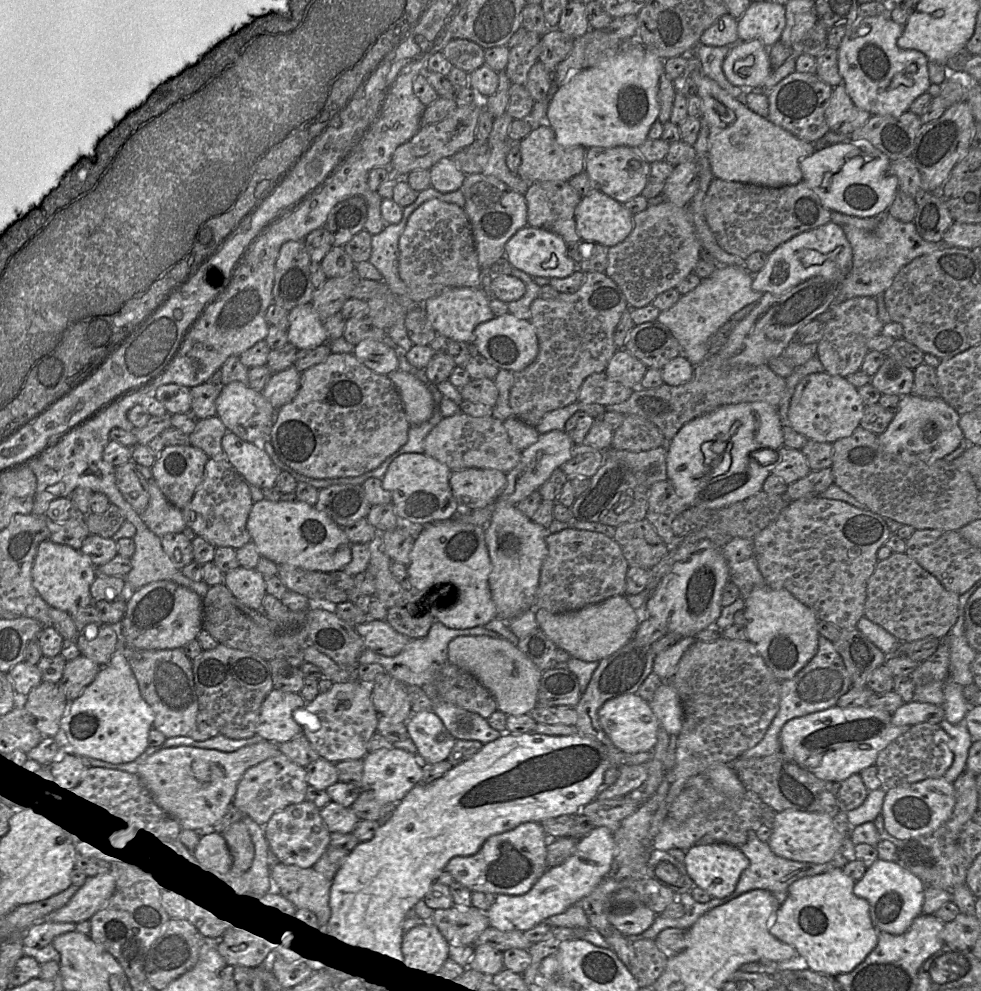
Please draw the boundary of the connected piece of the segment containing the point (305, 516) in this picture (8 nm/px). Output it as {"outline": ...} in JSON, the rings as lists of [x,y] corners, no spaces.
{"outline":[[[262,499],[253,504],[247,529],[260,556],[277,565],[293,565],[306,570],[333,573],[342,570],[351,560],[352,545],[343,528],[304,502]]]}

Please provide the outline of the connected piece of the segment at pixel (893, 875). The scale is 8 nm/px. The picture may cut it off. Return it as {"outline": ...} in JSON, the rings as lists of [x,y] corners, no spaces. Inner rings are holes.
{"outline":[[[877,859],[866,869],[863,877],[856,881],[854,894],[869,903],[873,925],[879,932],[902,934],[913,920],[922,913],[925,885],[901,862]]]}

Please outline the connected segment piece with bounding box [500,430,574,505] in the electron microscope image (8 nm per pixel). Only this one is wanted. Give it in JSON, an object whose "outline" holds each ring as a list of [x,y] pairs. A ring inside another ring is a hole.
{"outline":[[[552,430],[540,434],[538,440],[521,452],[520,460],[508,473],[506,473],[506,487],[501,493],[500,500],[511,505],[517,505],[530,495],[550,477],[552,472],[560,468],[569,458],[574,444],[563,430]]]}

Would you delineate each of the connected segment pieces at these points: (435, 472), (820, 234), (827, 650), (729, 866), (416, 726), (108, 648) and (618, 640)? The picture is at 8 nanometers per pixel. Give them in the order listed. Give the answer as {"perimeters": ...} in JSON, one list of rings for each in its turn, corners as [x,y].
{"perimeters":[[[[404,453],[390,463],[381,480],[383,488],[391,493],[391,503],[399,518],[429,525],[459,514],[459,505],[449,483],[451,472],[447,465],[424,453]]],[[[830,221],[792,237],[769,253],[764,267],[753,275],[752,288],[761,293],[782,293],[813,276],[848,274],[852,262],[853,251],[842,227]]],[[[819,635],[818,650],[813,658],[792,678],[780,682],[780,704],[763,738],[738,758],[769,756],[781,751],[780,734],[791,719],[825,710],[837,704],[838,699],[851,688],[851,680],[845,664],[833,642]]],[[[714,842],[686,850],[684,863],[695,886],[713,898],[724,898],[735,890],[749,859],[739,847]]],[[[433,710],[412,713],[406,727],[418,756],[426,763],[447,760],[456,739]]],[[[103,623],[98,630],[97,636],[89,639],[85,635],[85,628],[82,632],[77,632],[76,644],[80,654],[96,662],[100,666],[105,666],[117,649],[117,639],[121,634],[120,624]]],[[[616,595],[579,610],[552,613],[535,608],[535,613],[538,627],[548,638],[570,657],[583,661],[600,661],[615,653],[633,639],[641,622],[641,614],[632,608],[625,595]]]]}

